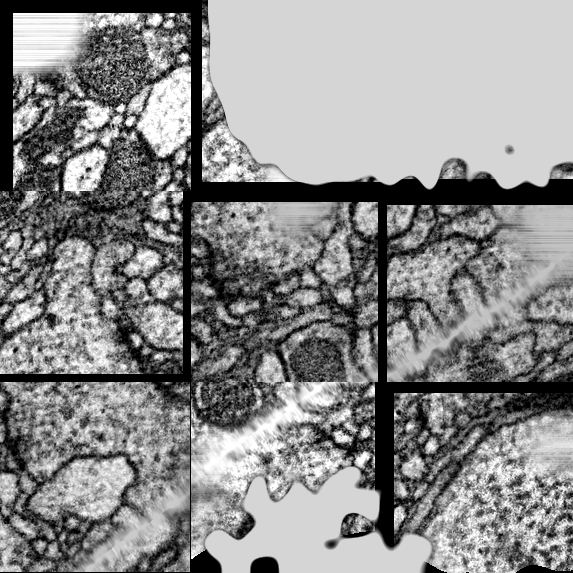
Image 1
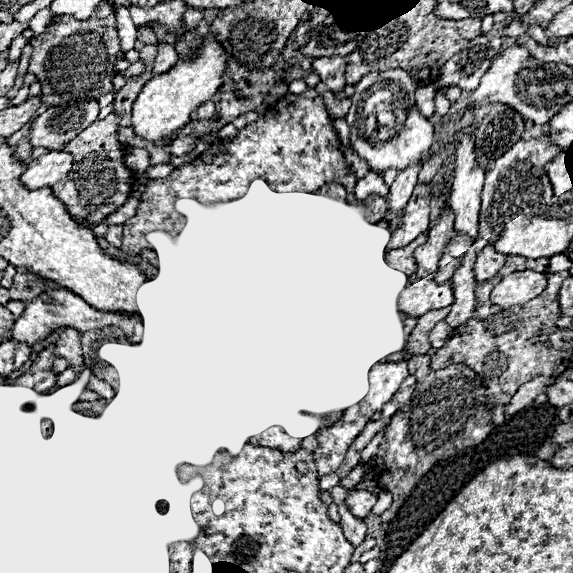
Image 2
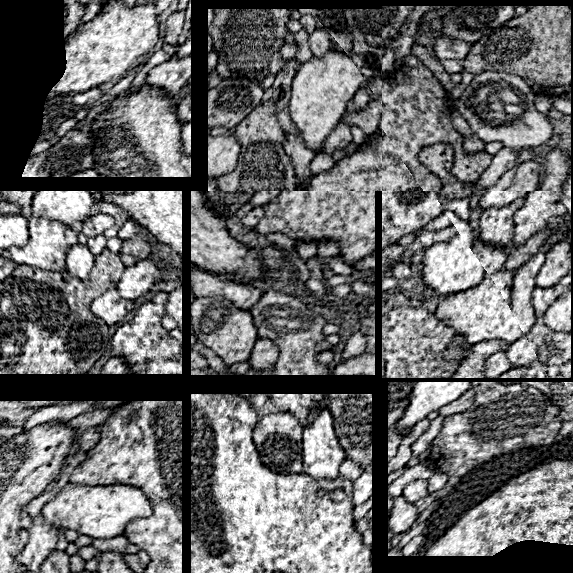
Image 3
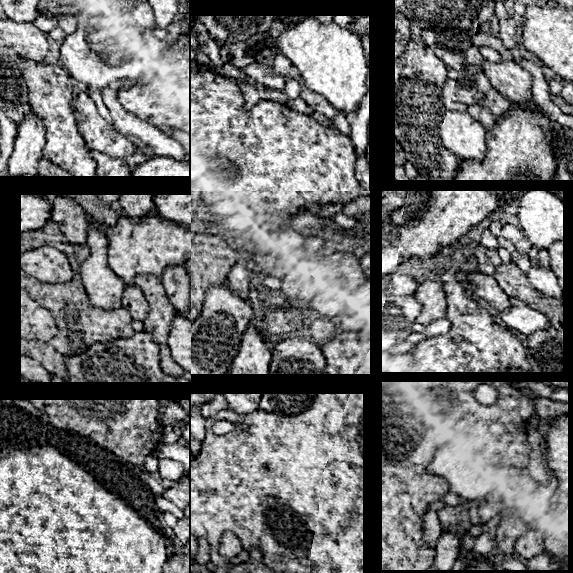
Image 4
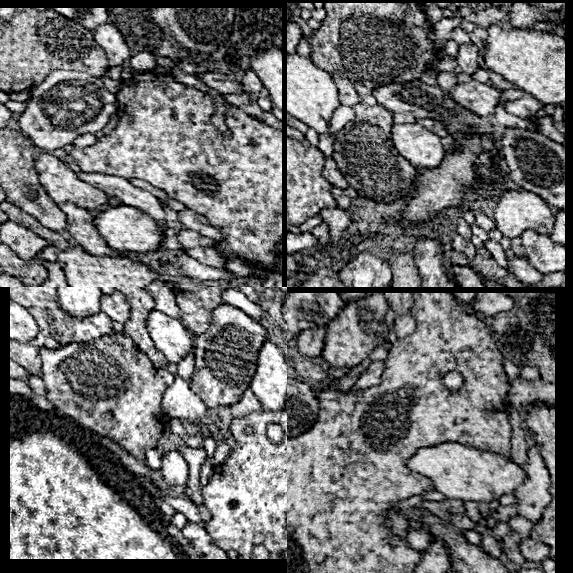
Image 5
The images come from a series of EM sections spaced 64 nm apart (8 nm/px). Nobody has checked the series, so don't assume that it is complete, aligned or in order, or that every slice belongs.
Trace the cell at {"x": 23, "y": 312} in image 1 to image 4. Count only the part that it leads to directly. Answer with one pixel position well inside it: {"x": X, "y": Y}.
{"x": 484, "y": 286}

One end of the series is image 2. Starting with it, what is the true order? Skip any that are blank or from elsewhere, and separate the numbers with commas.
2, 3, 4, 5, 1

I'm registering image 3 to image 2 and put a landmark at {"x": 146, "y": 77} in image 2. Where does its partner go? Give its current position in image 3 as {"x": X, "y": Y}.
{"x": 304, "y": 55}

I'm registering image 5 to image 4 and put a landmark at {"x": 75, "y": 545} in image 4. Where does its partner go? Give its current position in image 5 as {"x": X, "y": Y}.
{"x": 65, "y": 541}

